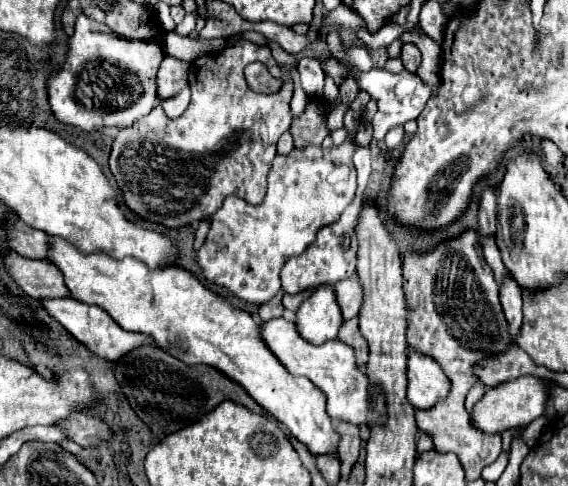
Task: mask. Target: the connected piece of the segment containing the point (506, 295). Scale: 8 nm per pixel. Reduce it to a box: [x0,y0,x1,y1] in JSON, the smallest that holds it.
[501,275,523,341]

